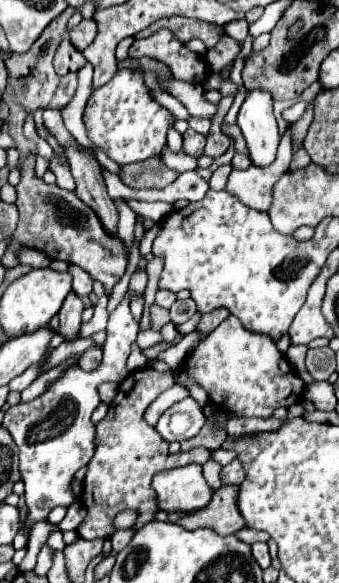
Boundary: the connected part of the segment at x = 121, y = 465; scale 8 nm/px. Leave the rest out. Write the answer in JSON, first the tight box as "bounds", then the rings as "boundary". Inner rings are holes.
{"bounds":[76,368,210,540],"boundary":[[[144,368],[138,372],[132,372],[122,384],[114,398],[114,402],[108,408],[106,418],[96,424],[96,434],[100,438],[94,458],[88,462],[88,472],[84,478],[84,490],[82,490],[82,504],[88,510],[88,516],[84,522],[76,528],[78,536],[84,540],[94,538],[110,538],[114,528],[114,518],[122,510],[136,510],[138,520],[132,526],[132,530],[140,530],[144,524],[152,522],[158,512],[156,494],[152,488],[152,478],[170,468],[180,468],[186,464],[204,464],[210,458],[210,452],[206,448],[192,448],[188,452],[171,454],[169,445],[162,436],[146,424],[144,412],[158,398],[160,392],[168,390],[174,384],[174,372],[156,372],[154,368]]]}

